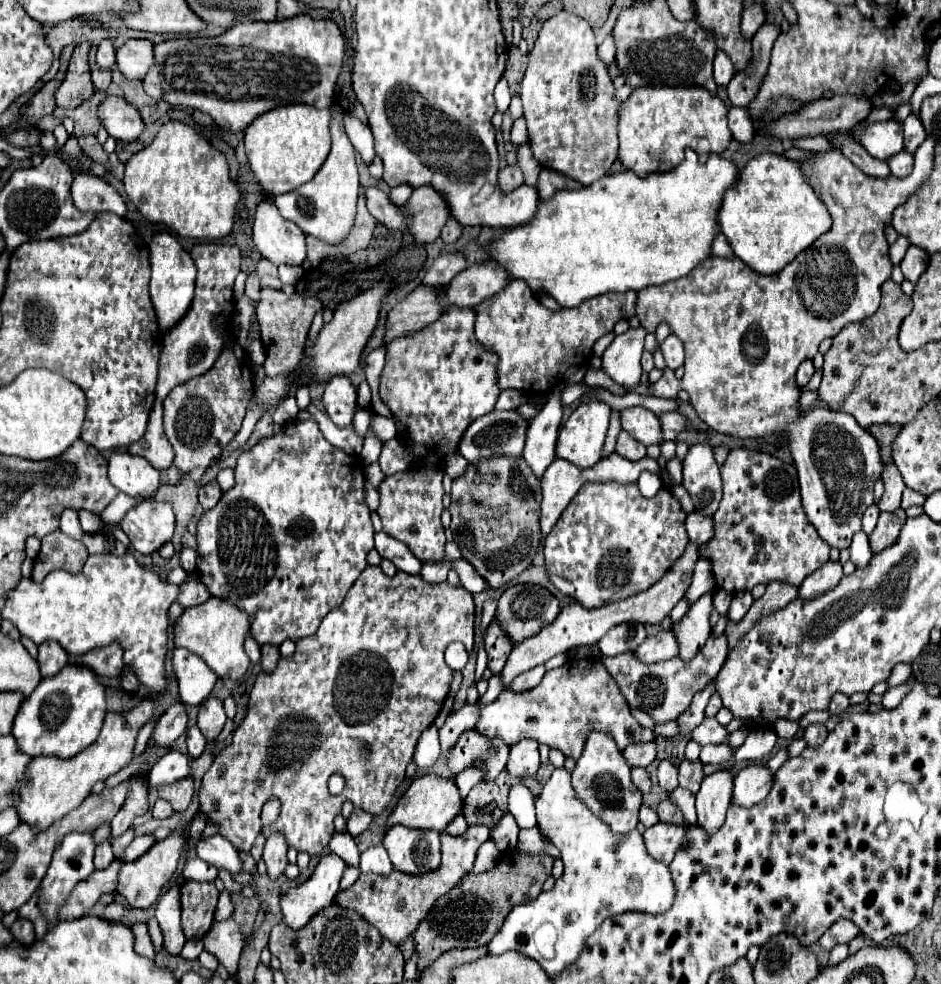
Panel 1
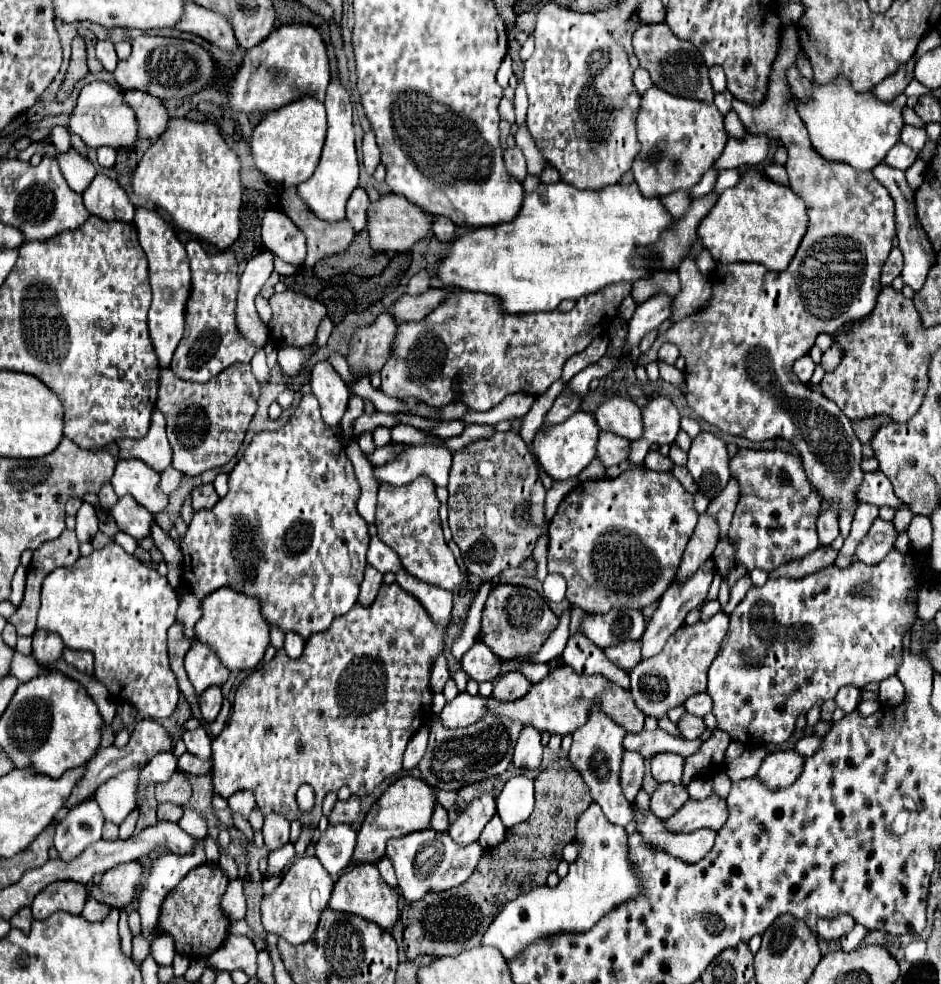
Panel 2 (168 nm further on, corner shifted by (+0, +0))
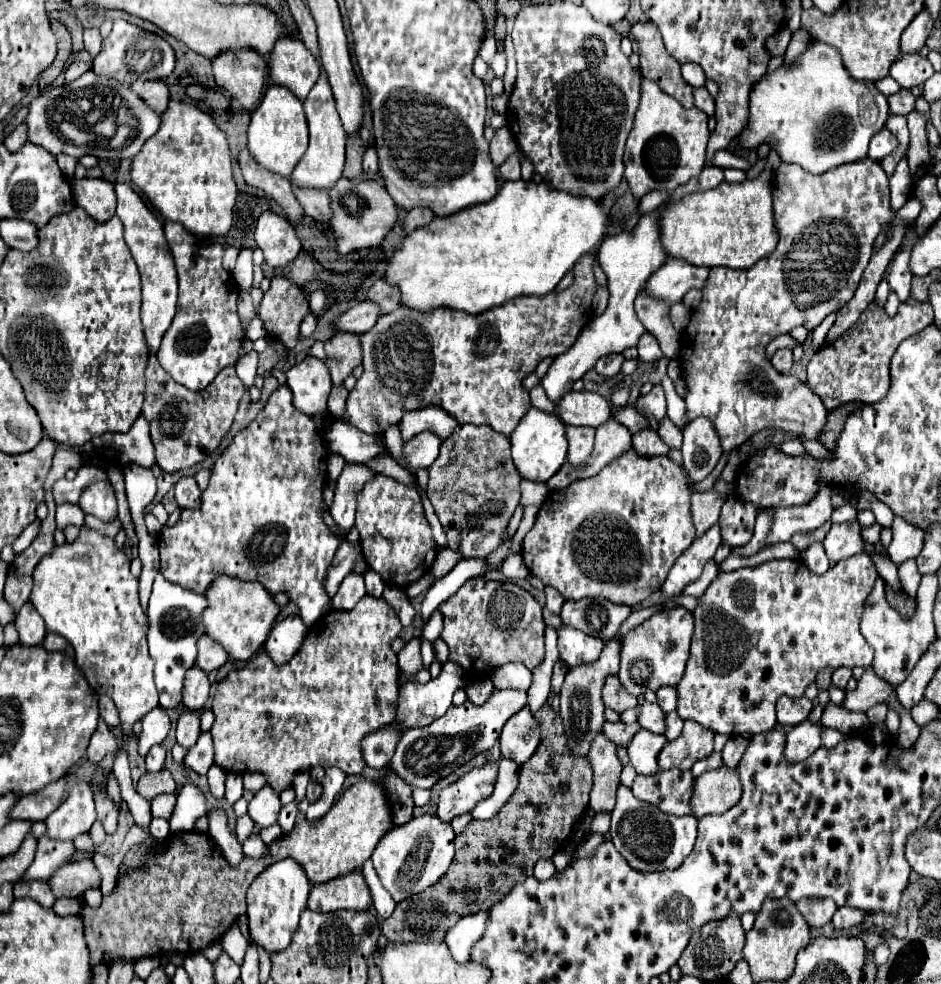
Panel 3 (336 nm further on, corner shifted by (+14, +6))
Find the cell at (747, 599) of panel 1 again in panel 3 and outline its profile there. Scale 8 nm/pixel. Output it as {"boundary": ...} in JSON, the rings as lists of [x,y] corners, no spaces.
{"boundary":[[[679,606],[669,612],[663,610],[659,614],[653,614],[625,636],[625,648],[621,650],[619,680],[631,696],[643,696],[649,690],[657,692],[663,686],[679,684],[689,660],[693,624],[693,612]]]}

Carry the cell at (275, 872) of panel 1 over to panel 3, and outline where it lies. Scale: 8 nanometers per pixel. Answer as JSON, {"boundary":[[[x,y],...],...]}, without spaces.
{"boundary":[[[265,786],[249,802],[249,816],[253,818],[257,830],[263,830],[275,824],[279,810],[281,810],[279,796],[275,792],[269,792],[269,788]]]}

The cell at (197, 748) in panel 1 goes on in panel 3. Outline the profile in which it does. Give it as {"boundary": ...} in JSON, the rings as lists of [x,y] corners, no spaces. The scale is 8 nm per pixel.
{"boundary":[[[185,712],[177,720],[177,744],[183,748],[191,748],[199,738],[199,714],[197,712]]]}

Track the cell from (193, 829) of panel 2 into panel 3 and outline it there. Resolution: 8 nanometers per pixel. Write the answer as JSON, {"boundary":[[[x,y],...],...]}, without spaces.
{"boundary":[[[185,784],[179,794],[177,794],[177,804],[173,810],[173,818],[169,818],[169,826],[171,826],[171,834],[187,834],[193,830],[195,820],[205,816],[207,808],[205,808],[205,798],[201,794],[201,790],[193,784]]]}

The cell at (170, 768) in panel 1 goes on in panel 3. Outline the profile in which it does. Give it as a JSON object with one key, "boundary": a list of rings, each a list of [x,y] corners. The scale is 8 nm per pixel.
{"boundary":[[[203,732],[197,740],[197,744],[193,748],[187,750],[183,764],[191,770],[195,770],[197,774],[207,774],[207,770],[213,764],[213,742],[209,732]]]}

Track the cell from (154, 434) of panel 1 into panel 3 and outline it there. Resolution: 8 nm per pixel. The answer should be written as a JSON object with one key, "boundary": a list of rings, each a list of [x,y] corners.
{"boundary":[[[141,414],[129,432],[125,434],[103,434],[91,440],[95,450],[111,462],[127,464],[135,462],[139,466],[151,468],[155,464],[155,448],[149,436],[149,422]]]}

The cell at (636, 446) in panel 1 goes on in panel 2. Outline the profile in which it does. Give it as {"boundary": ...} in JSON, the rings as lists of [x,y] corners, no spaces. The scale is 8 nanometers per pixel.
{"boundary":[[[601,432],[599,434],[599,442],[597,442],[597,460],[609,468],[613,464],[619,464],[623,460],[627,460],[629,454],[629,440],[627,438],[619,438],[617,434],[611,432]]]}

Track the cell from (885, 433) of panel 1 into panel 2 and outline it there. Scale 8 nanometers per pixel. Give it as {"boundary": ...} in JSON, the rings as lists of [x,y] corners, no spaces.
{"boundary":[[[881,414],[881,416],[871,416],[871,418],[865,418],[865,420],[853,420],[851,424],[853,424],[853,430],[855,430],[857,438],[861,440],[861,444],[867,444],[871,440],[871,436],[873,436],[873,430],[877,426],[887,424],[887,422],[891,422],[891,418]]]}

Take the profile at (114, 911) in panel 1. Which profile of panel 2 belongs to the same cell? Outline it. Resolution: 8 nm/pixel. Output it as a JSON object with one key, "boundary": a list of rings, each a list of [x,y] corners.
{"boundary":[[[89,898],[87,904],[85,904],[85,908],[83,908],[83,912],[81,912],[81,916],[87,918],[87,922],[101,922],[109,914],[109,910],[111,910],[111,906],[95,902],[95,900]]]}

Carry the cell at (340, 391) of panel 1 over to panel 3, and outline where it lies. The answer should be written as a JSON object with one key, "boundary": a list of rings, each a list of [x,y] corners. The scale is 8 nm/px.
{"boundary":[[[315,356],[301,360],[287,372],[287,384],[293,392],[293,404],[297,410],[311,418],[325,414],[333,382],[323,360]]]}

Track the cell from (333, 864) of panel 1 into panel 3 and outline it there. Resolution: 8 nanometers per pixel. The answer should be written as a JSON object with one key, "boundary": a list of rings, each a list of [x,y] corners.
{"boundary":[[[291,858],[279,860],[263,870],[247,890],[247,916],[249,916],[249,932],[255,944],[261,944],[269,954],[281,952],[291,944],[291,938],[297,930],[299,916],[307,906],[307,896],[311,890],[311,882],[305,870]]]}

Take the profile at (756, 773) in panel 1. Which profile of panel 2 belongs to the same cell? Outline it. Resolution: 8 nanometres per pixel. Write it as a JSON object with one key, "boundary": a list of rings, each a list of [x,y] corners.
{"boundary":[[[785,750],[785,752],[773,752],[765,758],[761,764],[757,776],[763,780],[763,784],[771,790],[779,790],[785,786],[791,786],[799,774],[803,772],[805,756],[797,750]]]}

